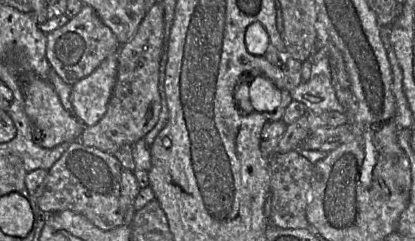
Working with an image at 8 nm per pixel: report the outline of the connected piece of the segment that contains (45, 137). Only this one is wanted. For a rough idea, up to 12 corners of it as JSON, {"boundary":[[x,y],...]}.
{"boundary":[[21,76],[33,141],[46,149],[79,140],[85,126],[54,87]]}

